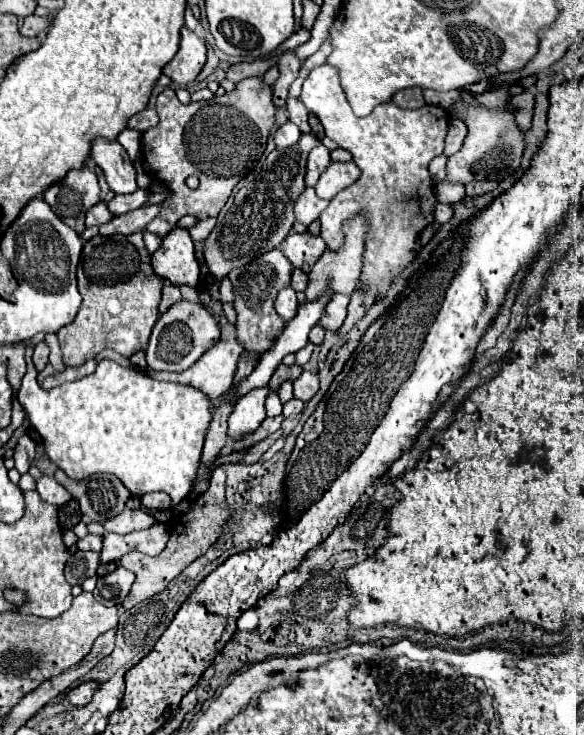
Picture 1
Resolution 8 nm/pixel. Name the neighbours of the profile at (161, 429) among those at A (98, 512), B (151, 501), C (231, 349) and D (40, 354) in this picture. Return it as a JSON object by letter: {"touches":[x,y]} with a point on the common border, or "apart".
{"A":{"touches":[97,473]},"B":{"touches":[162,491]},"C":{"touches":[180,383]},"D":{"touches":[32,360]}}

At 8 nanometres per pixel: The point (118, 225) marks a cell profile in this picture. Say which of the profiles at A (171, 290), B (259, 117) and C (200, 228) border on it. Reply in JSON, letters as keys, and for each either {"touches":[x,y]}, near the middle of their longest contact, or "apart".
{"A":"apart","B":{"touches":[155,217]},"C":"apart"}

